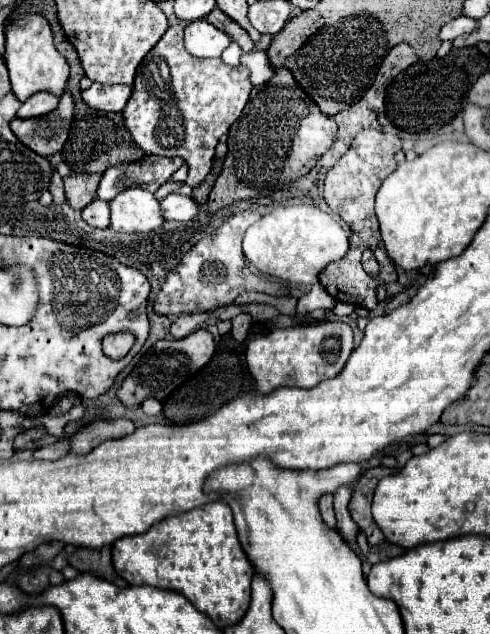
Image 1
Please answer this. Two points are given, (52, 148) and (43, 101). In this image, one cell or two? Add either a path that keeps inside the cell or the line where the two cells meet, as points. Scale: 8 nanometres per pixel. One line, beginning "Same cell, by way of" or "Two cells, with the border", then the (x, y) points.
Two cells, with the border (16, 117), (28, 119), (52, 113), (58, 107), (58, 104), (60, 103), (60, 97)

